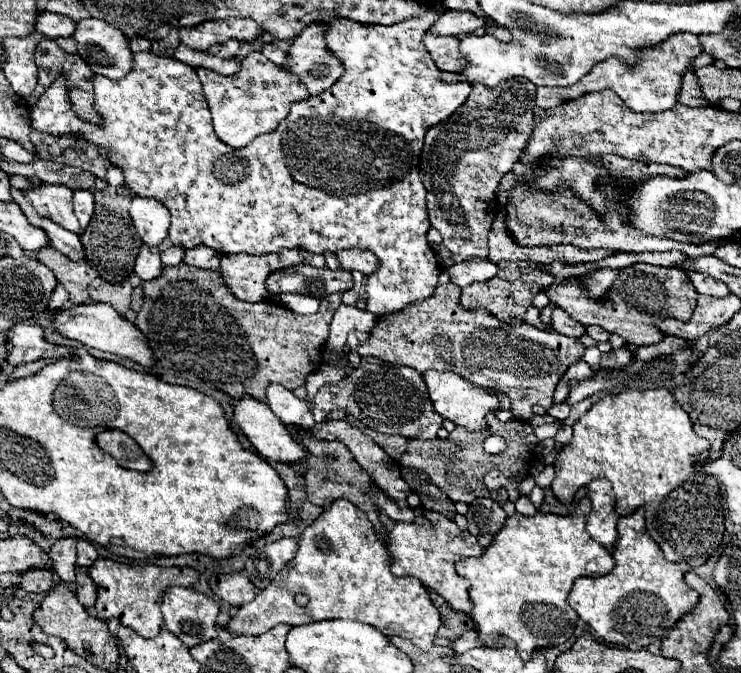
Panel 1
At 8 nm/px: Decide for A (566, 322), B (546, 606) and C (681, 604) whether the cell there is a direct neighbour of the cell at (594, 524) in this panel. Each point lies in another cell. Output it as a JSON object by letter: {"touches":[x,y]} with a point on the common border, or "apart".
{"A":"apart","B":{"touches":[590,534]},"C":{"touches":[616,531]}}

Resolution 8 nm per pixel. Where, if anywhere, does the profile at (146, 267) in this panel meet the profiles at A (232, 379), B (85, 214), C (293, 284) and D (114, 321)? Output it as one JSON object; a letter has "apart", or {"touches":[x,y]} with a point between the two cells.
{"A":{"touches":[155,277]},"B":"apart","C":"apart","D":"apart"}

